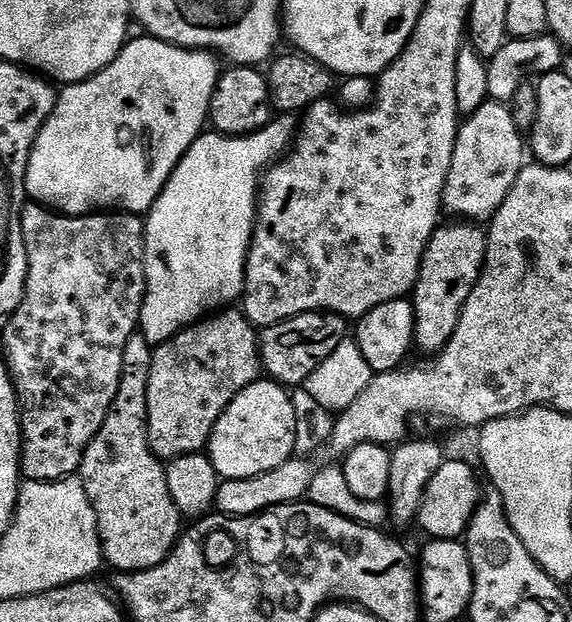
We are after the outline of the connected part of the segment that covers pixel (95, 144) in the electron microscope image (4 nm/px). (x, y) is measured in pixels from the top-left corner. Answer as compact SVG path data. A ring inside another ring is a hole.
M145 37L143 39L132 39L125 42L114 62L106 65L96 75L89 79L83 79L81 83L67 84L59 92L56 107L45 121L44 128L38 133L36 144L32 147L28 172L24 182L24 190L31 202L38 203L57 213L65 215L90 215L103 209L108 213L127 213L130 215L143 216L152 210L156 198L162 193L167 185L172 171L180 164L180 158L190 149L190 145L199 139L208 123L208 106L212 100L212 94L216 83L220 80L222 67L216 64L217 56L204 49L189 49L187 47L175 47L172 43L164 43L161 39Z

